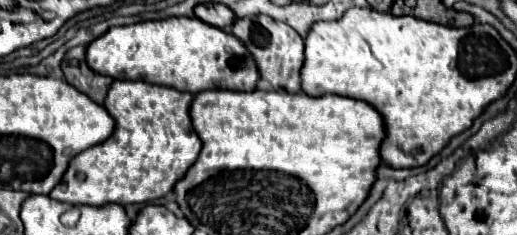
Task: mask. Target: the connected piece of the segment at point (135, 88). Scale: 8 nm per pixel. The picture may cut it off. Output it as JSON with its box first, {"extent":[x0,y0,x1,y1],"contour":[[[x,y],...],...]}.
{"extent":[50,81,202,207],"contour":[[[114,81],[104,103],[116,121],[114,135],[76,155],[50,197],[70,205],[104,207],[108,203],[150,203],[168,195],[202,149],[190,119],[192,99],[192,93],[146,81]]]}

